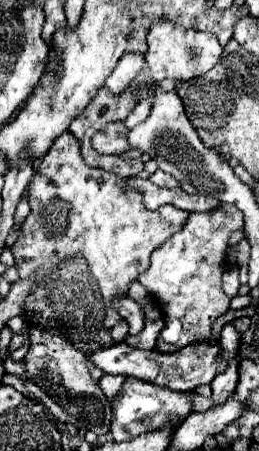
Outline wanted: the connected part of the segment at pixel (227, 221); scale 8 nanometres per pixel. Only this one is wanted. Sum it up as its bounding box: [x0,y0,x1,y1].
[139,204,243,353]

